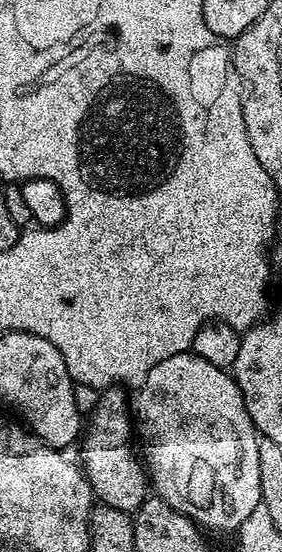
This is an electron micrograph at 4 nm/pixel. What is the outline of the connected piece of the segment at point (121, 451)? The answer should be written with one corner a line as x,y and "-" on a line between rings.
119,387
104,389
98,394
99,402
91,413
91,421
86,422
85,432
81,437
83,461
81,468
91,484
92,494
102,504
117,507
117,511
134,514
141,507
142,501
149,496
149,474
144,462
135,454
131,446
132,410
127,410
127,397

